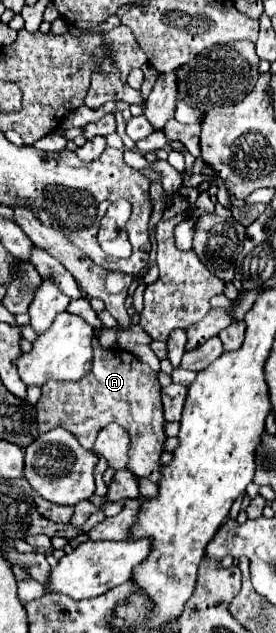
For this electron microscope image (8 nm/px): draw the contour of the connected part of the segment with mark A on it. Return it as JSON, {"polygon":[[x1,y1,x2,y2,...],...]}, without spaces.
{"polygon":[[98,337,92,339,94,367,80,381,48,381,36,403,36,425,40,433,54,427,70,431,84,449,93,447,97,435,108,423,118,423,130,435,126,469,138,477,160,479,160,455,164,435,164,415,160,403,160,383,156,373,122,349,104,349]]}

